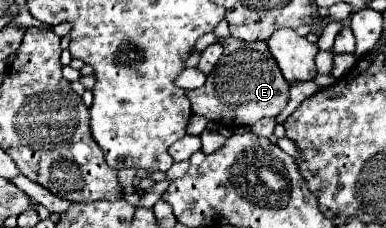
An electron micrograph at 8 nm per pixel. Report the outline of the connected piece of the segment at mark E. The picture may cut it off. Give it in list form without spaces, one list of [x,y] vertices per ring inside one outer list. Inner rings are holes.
[[[235,37],[221,39],[219,43],[223,45],[221,61],[207,75],[201,89],[189,91],[191,111],[227,127],[255,125],[263,117],[277,117],[289,101],[289,83],[277,69],[277,61],[273,61],[267,43],[245,43]]]

